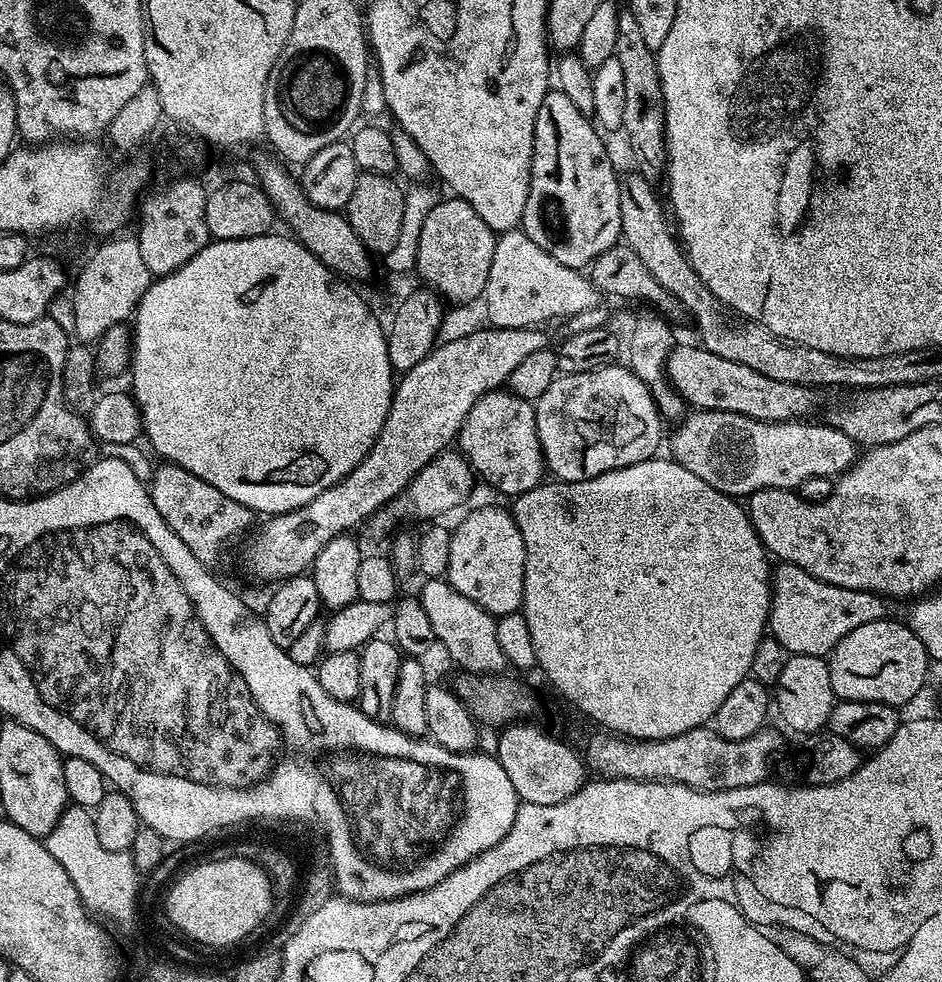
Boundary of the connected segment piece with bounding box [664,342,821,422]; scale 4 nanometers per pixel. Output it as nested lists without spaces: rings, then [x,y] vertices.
[[[696,342],[677,343],[668,355],[664,371],[669,385],[676,389],[687,405],[696,410],[742,414],[762,422],[782,422],[811,417],[808,415],[820,404],[821,393],[817,389],[766,378],[766,374],[758,374],[758,370],[750,370],[750,366],[710,354],[710,350]]]

